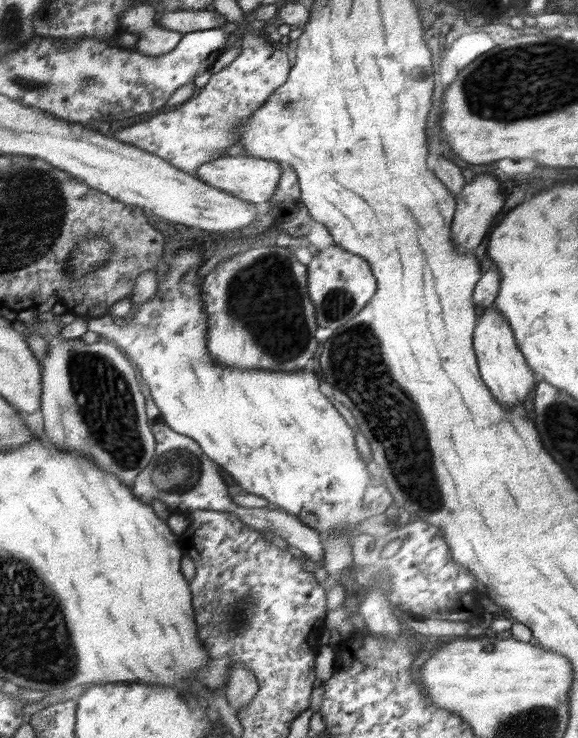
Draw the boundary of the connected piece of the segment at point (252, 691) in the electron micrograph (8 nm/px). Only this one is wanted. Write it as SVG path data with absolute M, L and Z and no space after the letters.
M235 662L231 667L231 676L226 686L226 697L229 705L236 710L236 716L240 714L240 710L244 706L254 699L258 690L255 677L247 669L244 669L243 665Z

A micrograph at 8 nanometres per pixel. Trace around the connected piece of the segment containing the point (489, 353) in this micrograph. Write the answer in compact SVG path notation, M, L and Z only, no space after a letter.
M496 307L485 308L482 317L477 320L474 327L473 346L482 380L496 401L506 409L508 407L512 409L516 403L524 402L524 398L536 386L534 372L518 349L510 323Z

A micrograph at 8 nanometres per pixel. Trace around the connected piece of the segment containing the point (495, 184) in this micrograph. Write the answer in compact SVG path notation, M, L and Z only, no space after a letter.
M482 172L472 182L466 180L465 186L455 196L455 200L457 208L455 209L456 214L454 214L451 222L451 232L454 234L452 240L460 255L474 253L474 250L481 242L487 239L486 233L492 228L492 222L494 222L494 219L502 210L506 202L506 196L502 192L502 186L500 186L498 178Z

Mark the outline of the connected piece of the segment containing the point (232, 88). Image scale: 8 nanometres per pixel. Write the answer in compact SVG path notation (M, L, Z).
M264 33L246 34L240 45L240 54L218 73L212 73L200 94L190 97L177 110L154 114L146 122L116 132L113 138L151 152L191 174L202 164L224 157L226 150L240 141L238 126L248 122L254 111L288 80L291 68L286 53L273 48Z

